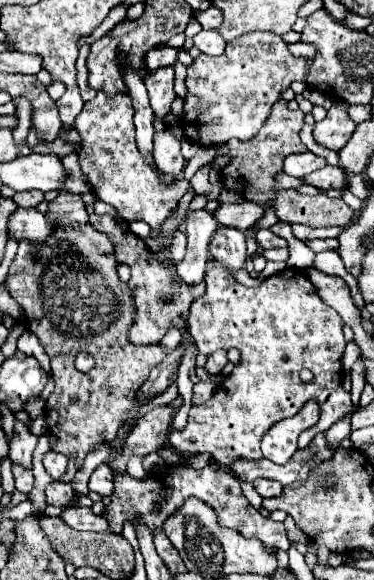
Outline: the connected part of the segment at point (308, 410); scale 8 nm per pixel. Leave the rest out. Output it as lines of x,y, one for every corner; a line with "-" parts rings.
312,400
296,416
278,422
264,434
264,438
262,438
264,458
268,458
276,464
288,462
292,458
292,454
298,450
298,446
296,446
298,434
302,430
314,426
316,422
318,422
318,404

